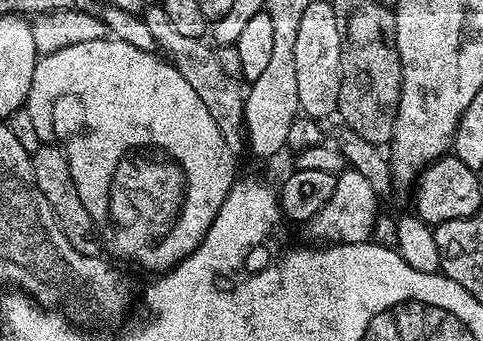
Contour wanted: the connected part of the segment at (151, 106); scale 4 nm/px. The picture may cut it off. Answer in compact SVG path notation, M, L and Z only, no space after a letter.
M105 39L74 43L62 47L60 51L43 54L34 67L34 79L30 83L30 95L26 108L30 120L34 123L34 131L38 131L41 142L55 142L67 155L74 187L78 187L78 195L86 211L90 211L90 219L96 225L96 232L103 248L109 249L116 257L125 257L126 260L137 261L148 269L156 269L152 271L167 271L198 248L210 223L214 223L214 215L218 215L226 195L231 191L232 182L237 180L236 161L232 158L233 146L228 145L222 131L218 131L218 123L214 123L210 111L206 111L206 103L198 99L198 91L193 91L190 83L186 83L186 79L182 79L182 75L178 75L176 68L163 56L138 51L138 47L130 43Z

